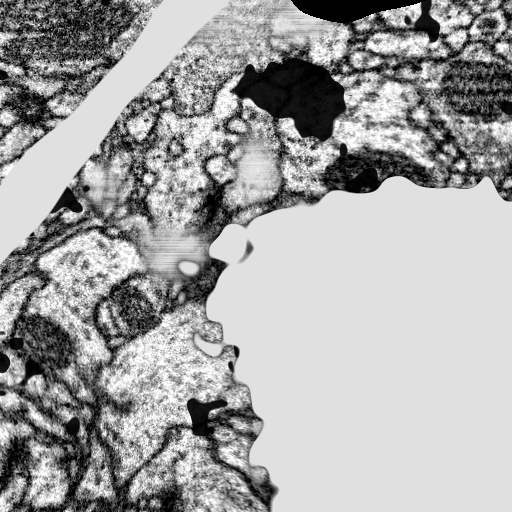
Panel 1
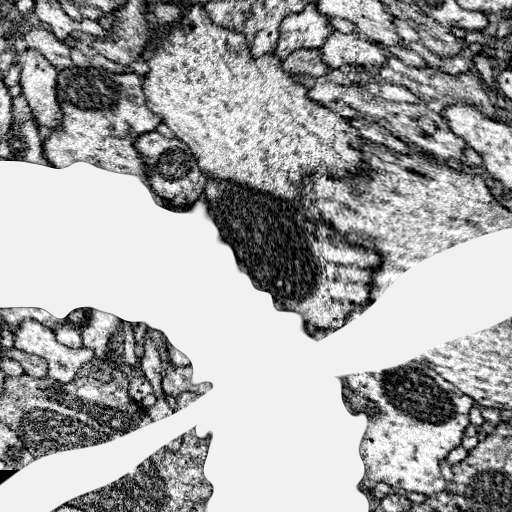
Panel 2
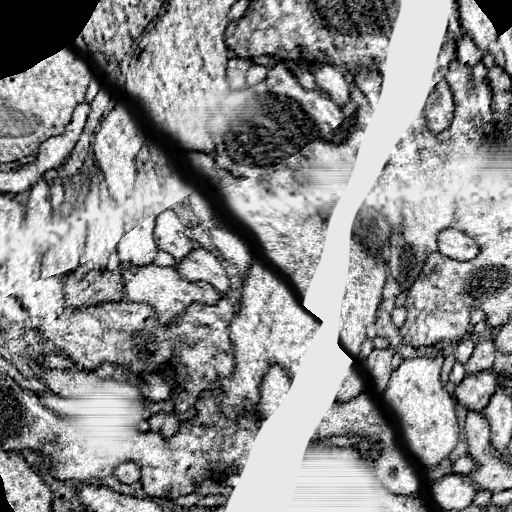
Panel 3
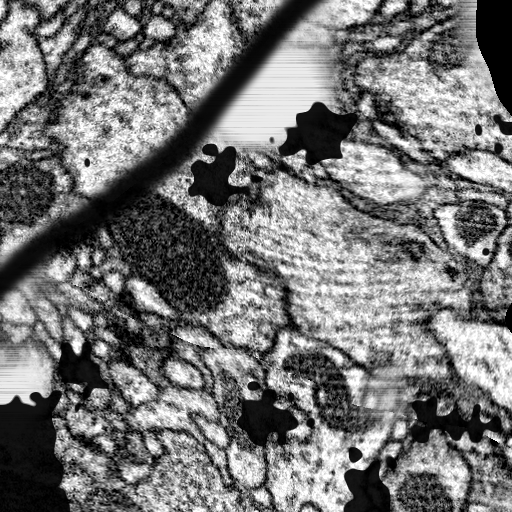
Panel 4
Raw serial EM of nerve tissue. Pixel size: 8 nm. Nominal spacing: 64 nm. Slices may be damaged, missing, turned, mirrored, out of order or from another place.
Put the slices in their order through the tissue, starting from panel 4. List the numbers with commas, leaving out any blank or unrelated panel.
4, 2, 1, 3

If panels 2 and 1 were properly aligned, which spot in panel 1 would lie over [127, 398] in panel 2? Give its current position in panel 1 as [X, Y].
[90, 70]

